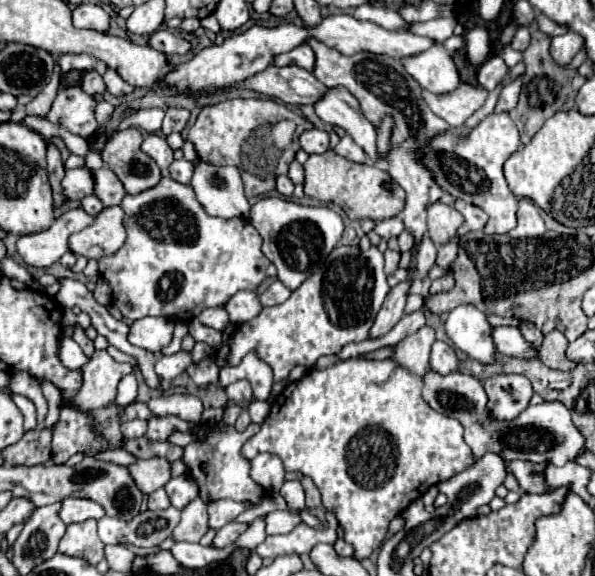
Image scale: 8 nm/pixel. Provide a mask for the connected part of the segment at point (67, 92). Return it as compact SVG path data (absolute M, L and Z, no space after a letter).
M66 87L58 93L48 113L48 121L62 123L70 133L80 135L84 139L92 139L96 129L94 105L96 99L84 93L80 87Z

